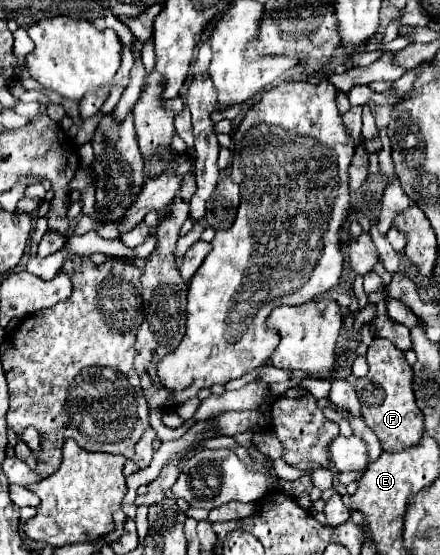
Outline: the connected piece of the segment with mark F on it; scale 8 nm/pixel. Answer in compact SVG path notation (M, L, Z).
M374 337L368 345L366 361L370 371L356 383L356 393L366 425L376 433L382 449L388 453L396 453L408 445L416 445L424 435L424 417L422 411L416 407L412 391L412 367L406 363L404 351L394 349L394 345L390 345L390 341L382 337Z

